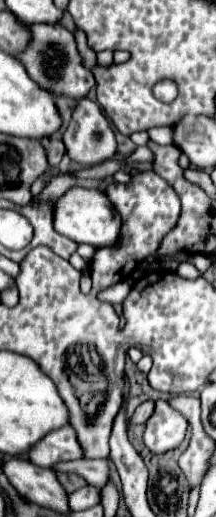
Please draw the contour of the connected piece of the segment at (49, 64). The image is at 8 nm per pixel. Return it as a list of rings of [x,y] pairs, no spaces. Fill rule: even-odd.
[[[48,24],[46,30],[34,32],[34,42],[32,48],[22,52],[18,60],[26,66],[28,76],[44,90],[58,94],[66,94],[70,98],[80,98],[86,96],[88,90],[94,86],[94,76],[82,66],[82,58],[76,50],[76,40],[74,36],[62,26],[62,24]]]

